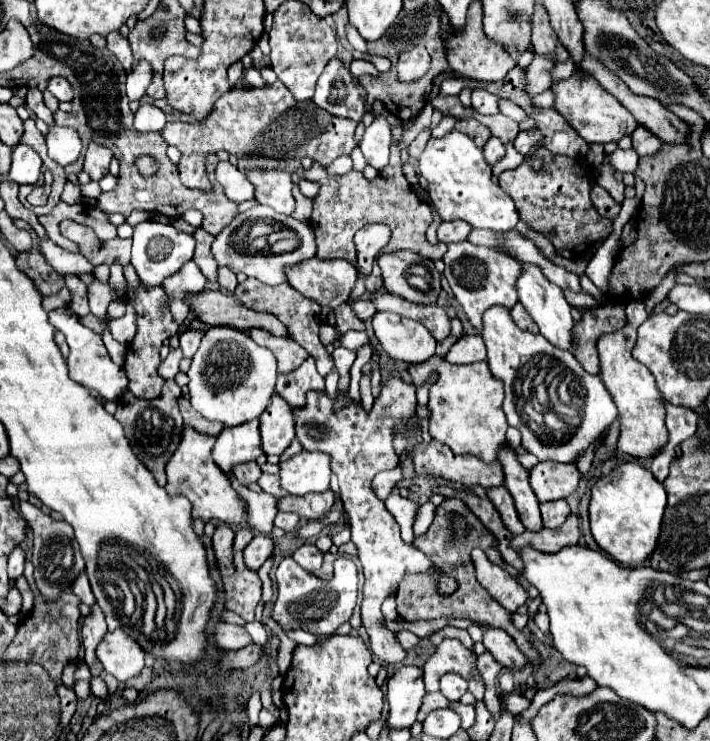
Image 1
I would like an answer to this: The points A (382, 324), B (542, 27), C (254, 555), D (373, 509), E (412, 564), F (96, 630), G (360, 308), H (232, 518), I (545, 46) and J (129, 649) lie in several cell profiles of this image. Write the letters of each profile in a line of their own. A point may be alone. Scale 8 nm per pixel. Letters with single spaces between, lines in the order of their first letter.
A
B I
C
D E
F
G
H
J

